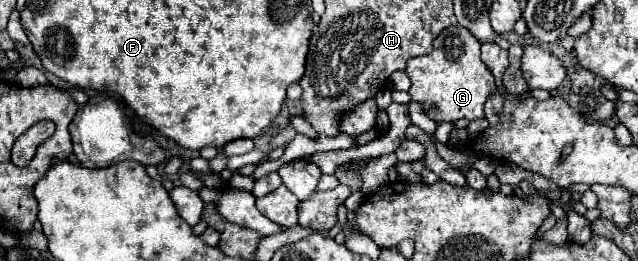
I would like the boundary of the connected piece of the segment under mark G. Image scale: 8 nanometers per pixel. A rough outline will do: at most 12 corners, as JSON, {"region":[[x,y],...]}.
{"region":[[461,25],[407,61],[437,123],[481,119],[495,79]]}

